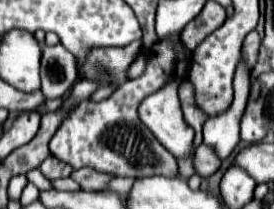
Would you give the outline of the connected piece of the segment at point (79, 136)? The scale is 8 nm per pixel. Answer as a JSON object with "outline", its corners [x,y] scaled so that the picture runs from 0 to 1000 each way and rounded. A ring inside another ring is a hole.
{"outline":[[[580,187],[536,244],[536,321],[515,368],[449,397],[398,474],[383,483],[296,483],[296,502],[223,589],[201,656],[179,684],[186,742],[252,780],[266,809],[339,799],[369,828],[405,828],[427,847],[551,847],[551,837],[602,837],[646,847],[646,770],[639,751],[522,608],[500,560],[507,493],[595,426],[631,388],[646,301],[646,215],[624,187]]]}

